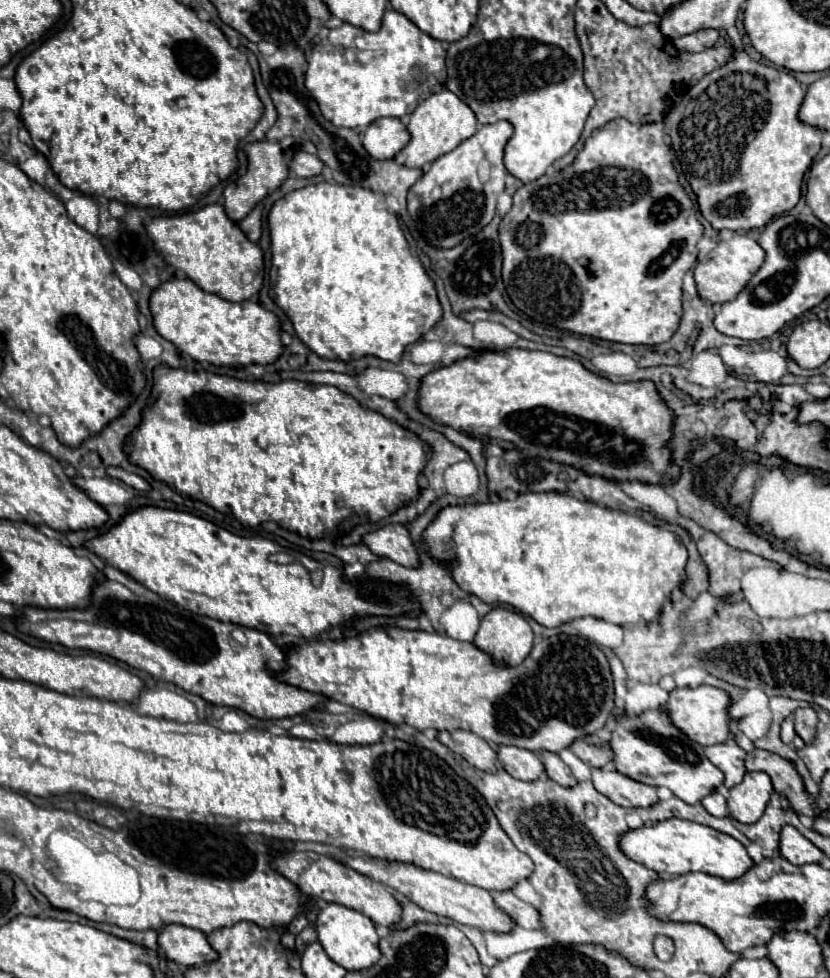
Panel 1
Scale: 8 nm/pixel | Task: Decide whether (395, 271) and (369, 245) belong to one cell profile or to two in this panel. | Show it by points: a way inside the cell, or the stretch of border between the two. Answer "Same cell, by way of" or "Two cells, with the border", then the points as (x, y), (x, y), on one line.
Same cell, by way of (386, 254)

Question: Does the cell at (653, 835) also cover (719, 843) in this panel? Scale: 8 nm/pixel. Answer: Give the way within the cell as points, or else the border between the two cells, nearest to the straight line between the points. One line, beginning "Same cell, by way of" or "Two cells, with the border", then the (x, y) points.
Same cell, by way of (687, 843)

